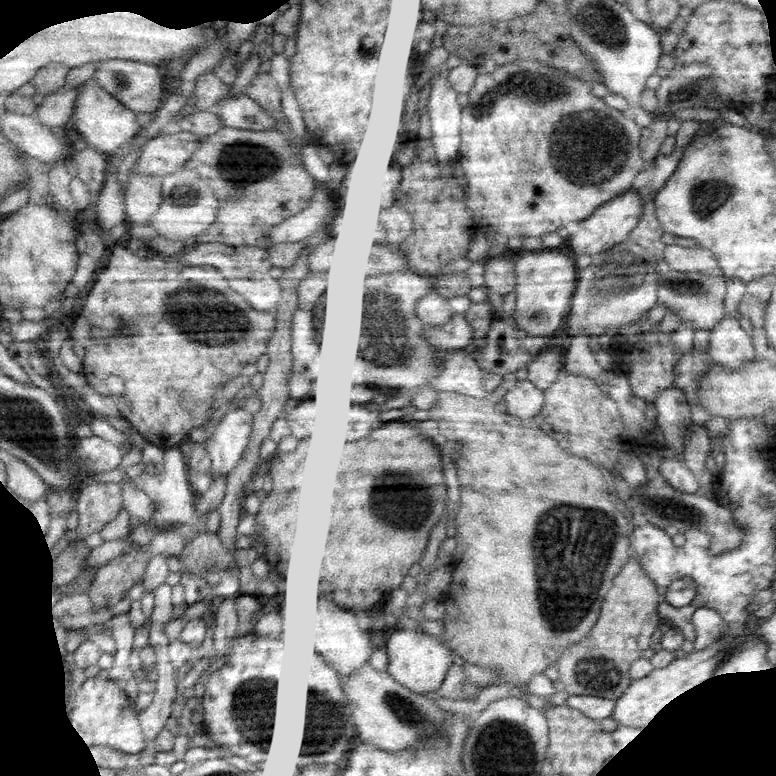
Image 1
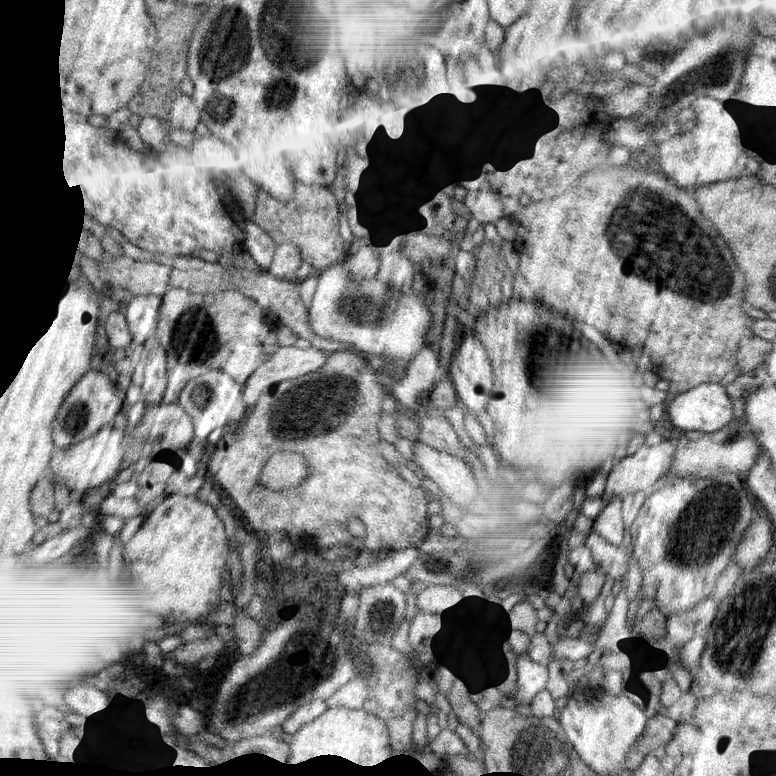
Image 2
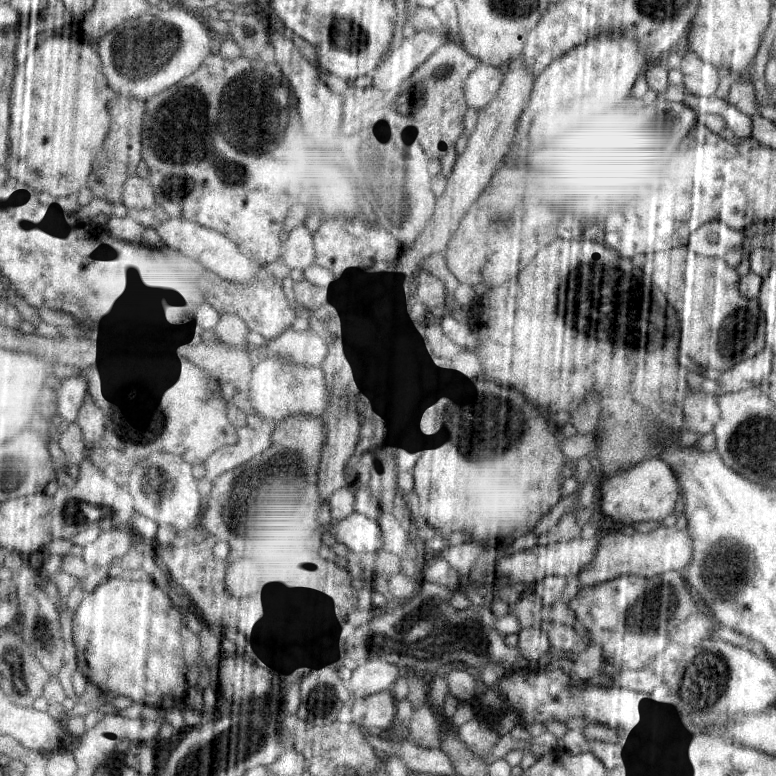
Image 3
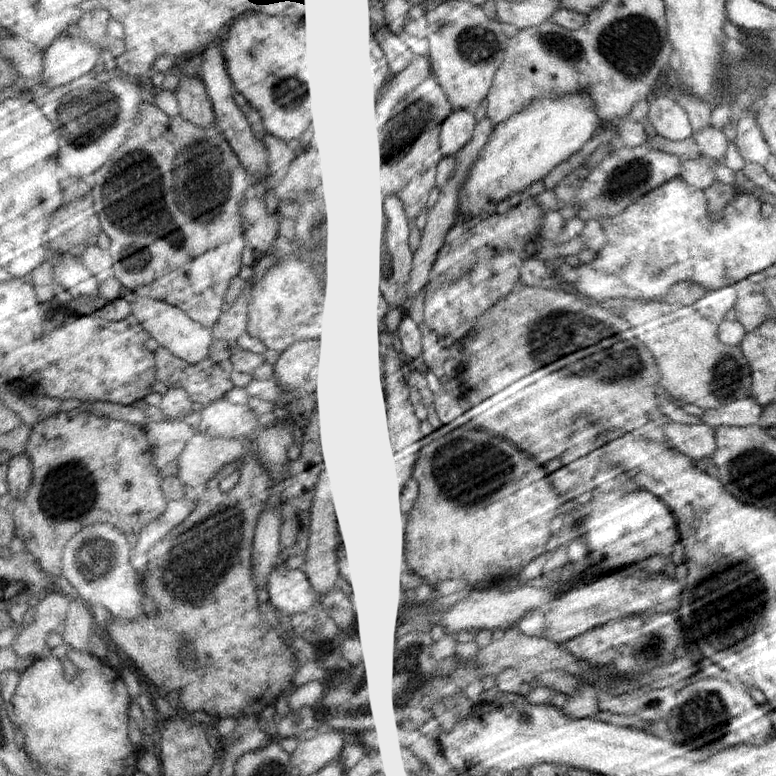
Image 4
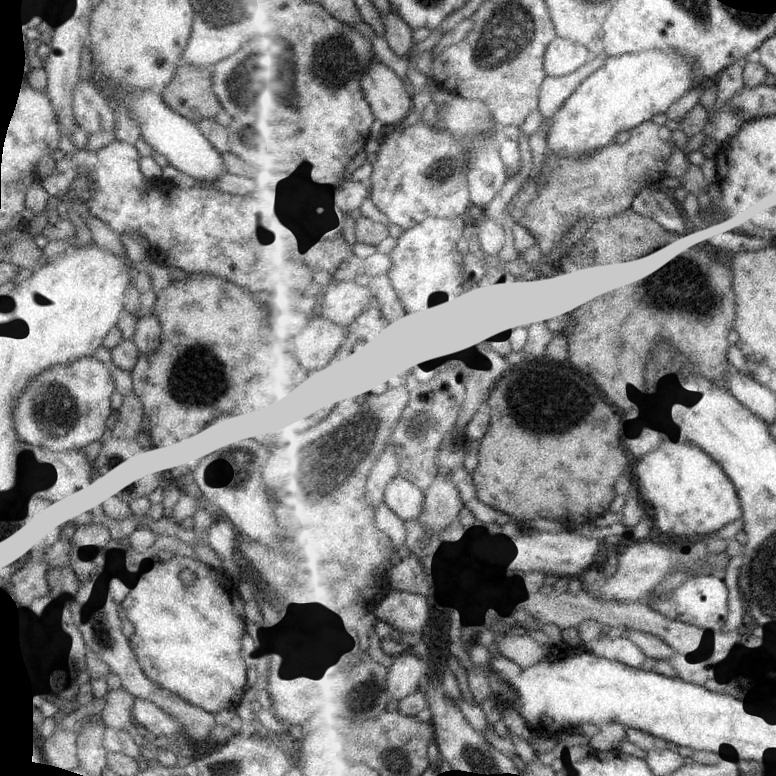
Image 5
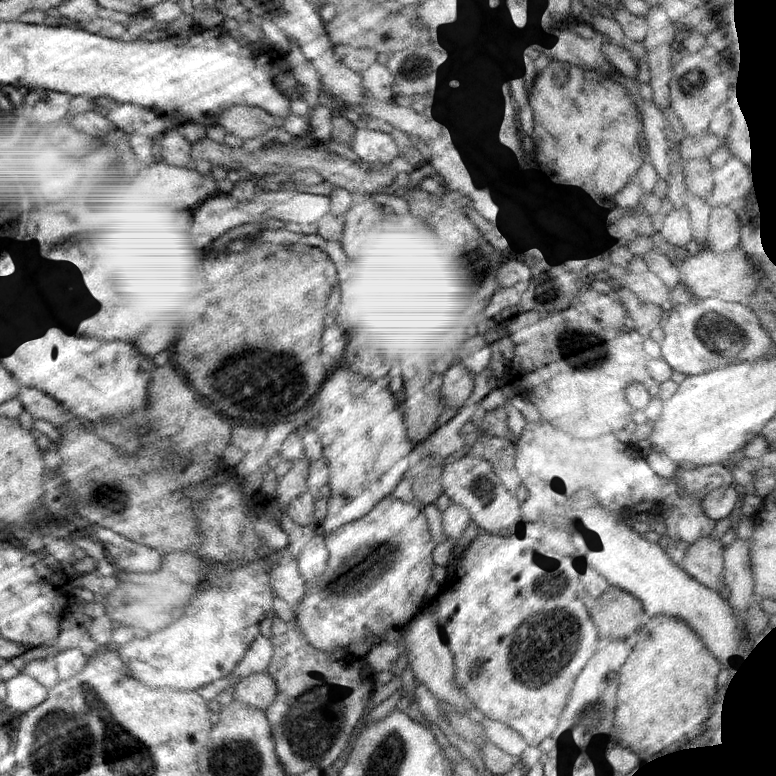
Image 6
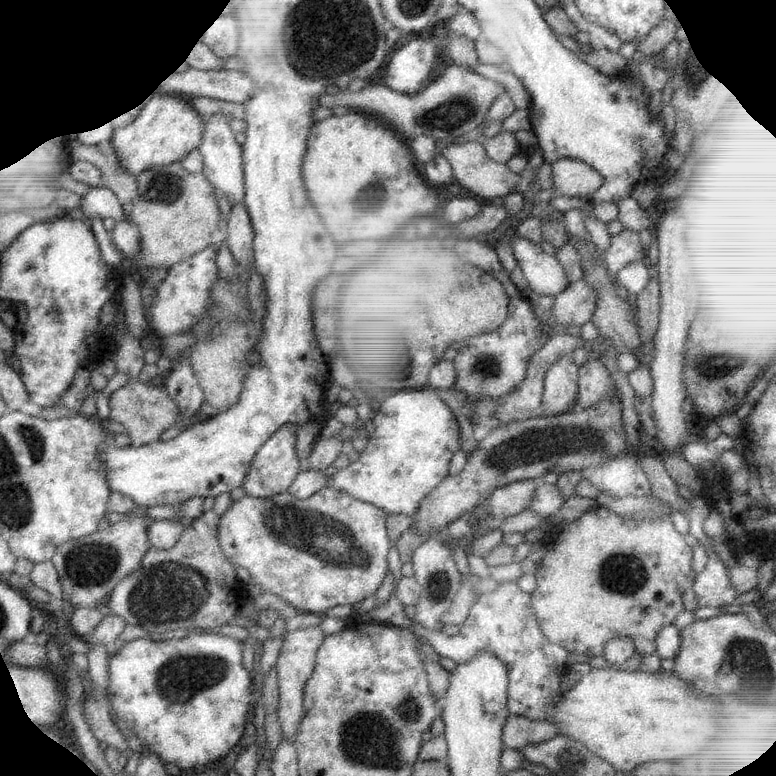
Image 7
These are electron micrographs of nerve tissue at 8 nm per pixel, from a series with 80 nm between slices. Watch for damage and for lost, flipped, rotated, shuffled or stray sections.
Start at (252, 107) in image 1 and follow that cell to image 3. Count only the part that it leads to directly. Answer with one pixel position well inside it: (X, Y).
(73, 393)

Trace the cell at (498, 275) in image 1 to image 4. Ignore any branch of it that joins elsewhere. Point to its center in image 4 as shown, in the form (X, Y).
(231, 325)

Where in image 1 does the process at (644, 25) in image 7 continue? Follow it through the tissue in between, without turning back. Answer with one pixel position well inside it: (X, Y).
(102, 715)

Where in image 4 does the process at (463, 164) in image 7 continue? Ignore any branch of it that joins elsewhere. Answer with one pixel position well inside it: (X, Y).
(585, 605)

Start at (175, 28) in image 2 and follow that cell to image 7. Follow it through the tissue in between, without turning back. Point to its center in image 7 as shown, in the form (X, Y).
(433, 775)

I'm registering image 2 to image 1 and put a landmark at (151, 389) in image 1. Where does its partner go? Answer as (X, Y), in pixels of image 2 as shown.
(354, 496)

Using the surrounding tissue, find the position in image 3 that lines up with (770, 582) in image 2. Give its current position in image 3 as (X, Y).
(723, 656)

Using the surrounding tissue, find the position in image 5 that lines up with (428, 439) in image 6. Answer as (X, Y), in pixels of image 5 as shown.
(365, 270)

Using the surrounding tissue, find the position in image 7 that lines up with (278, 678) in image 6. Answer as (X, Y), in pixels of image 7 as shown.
(180, 539)

